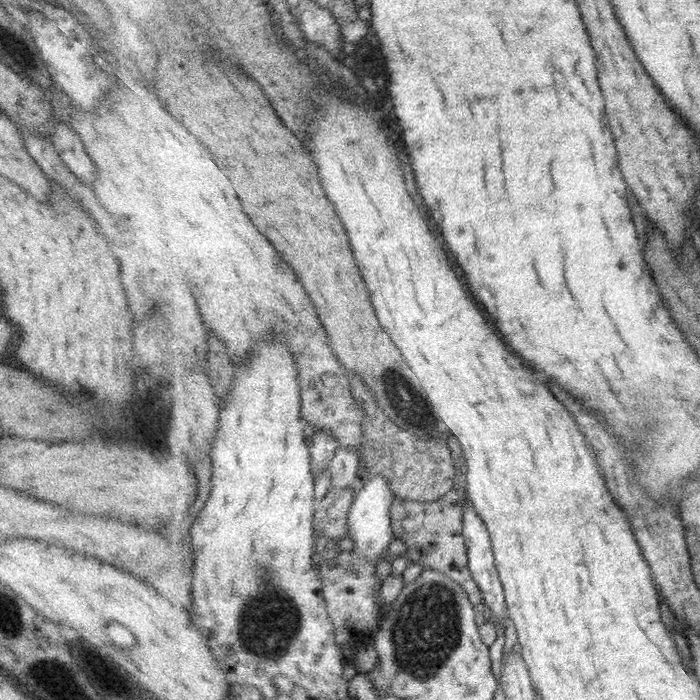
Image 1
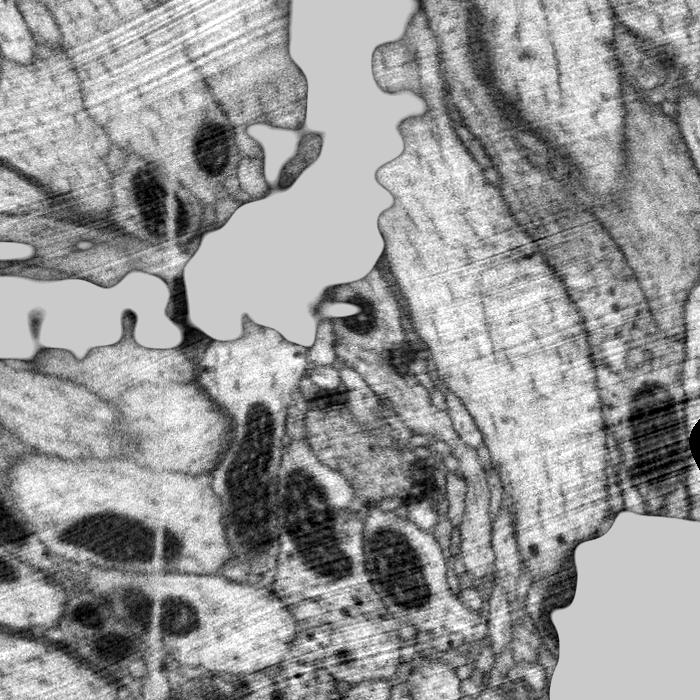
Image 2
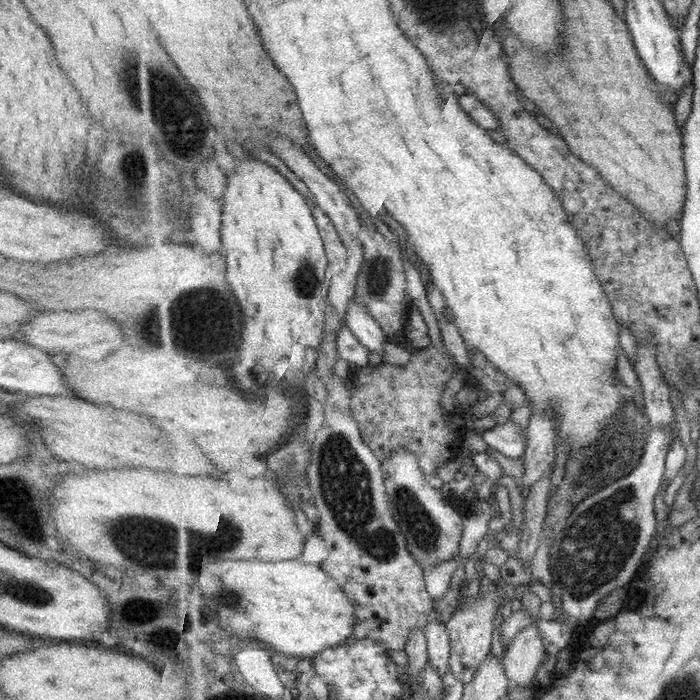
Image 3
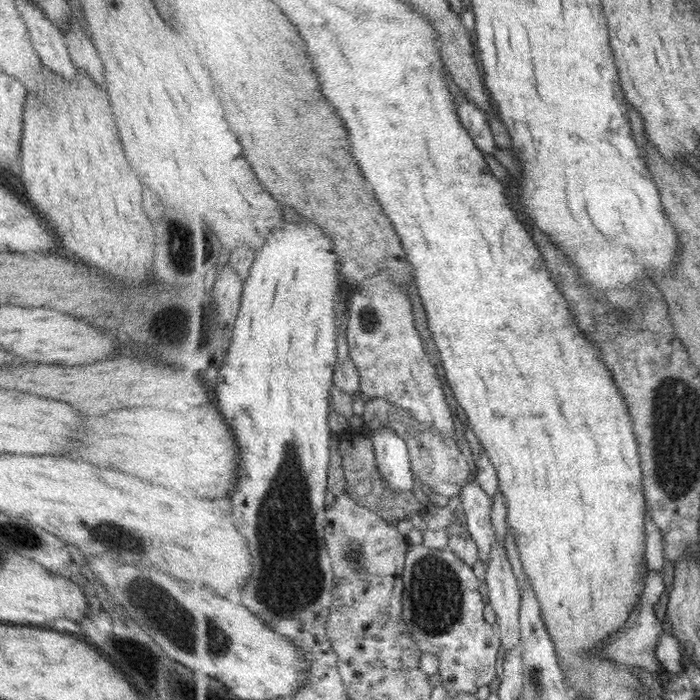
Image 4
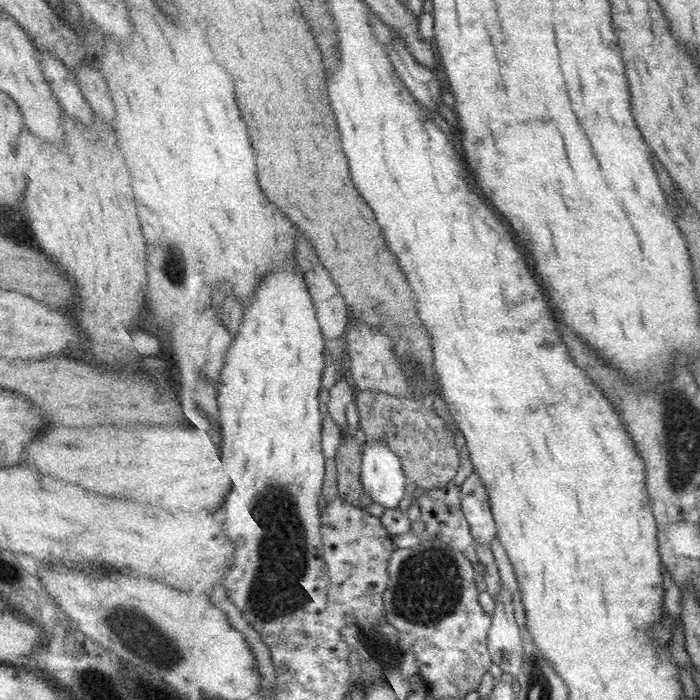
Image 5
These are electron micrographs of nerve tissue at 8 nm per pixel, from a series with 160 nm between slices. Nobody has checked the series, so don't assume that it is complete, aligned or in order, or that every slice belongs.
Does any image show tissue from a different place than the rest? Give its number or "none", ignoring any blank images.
none

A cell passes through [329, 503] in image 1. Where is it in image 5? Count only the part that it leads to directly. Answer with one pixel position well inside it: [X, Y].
[349, 458]

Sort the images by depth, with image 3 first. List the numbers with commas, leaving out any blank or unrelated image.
3, 2, 4, 5, 1

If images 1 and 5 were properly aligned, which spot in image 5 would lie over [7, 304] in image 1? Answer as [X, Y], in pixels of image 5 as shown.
[50, 301]

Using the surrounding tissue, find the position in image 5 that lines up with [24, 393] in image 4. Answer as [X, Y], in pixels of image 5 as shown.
[28, 397]

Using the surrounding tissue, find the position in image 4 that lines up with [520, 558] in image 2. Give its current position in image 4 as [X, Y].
[542, 565]

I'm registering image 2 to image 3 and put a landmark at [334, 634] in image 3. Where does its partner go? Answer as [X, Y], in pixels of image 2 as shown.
[292, 652]

